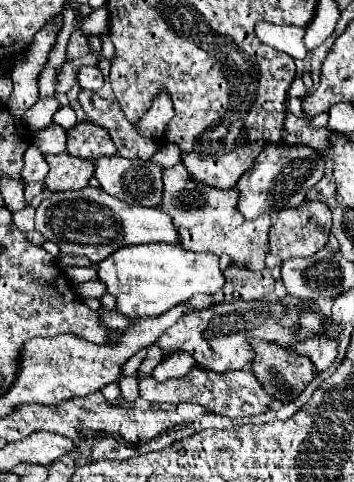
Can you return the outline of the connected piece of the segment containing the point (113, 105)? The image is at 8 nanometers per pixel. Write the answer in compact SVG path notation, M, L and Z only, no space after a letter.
M81 89L81 91L79 91L79 101L81 101L83 111L87 113L87 117L89 117L93 123L97 123L97 125L101 125L101 127L105 127L105 129L109 131L111 141L113 141L115 147L117 147L117 153L119 153L121 157L129 157L129 159L143 159L143 161L151 159L151 155L163 145L165 125L167 125L167 123L171 121L171 117L173 117L173 103L169 101L169 95L167 95L167 93L161 93L161 95L153 101L151 109L145 113L145 117L143 117L139 123L131 123L129 119L125 119L125 115L123 115L123 111L121 111L121 107L119 107L117 101L101 99L101 97L99 97L97 93L93 93L93 91Z

